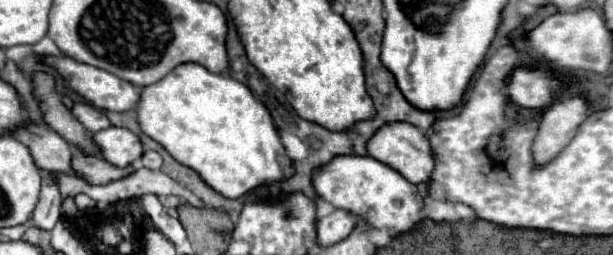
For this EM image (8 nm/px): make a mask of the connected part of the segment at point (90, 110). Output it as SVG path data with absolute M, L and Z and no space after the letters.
M83 102L75 104L75 106L73 106L73 116L83 124L83 128L85 128L89 134L99 132L99 130L111 126L109 118L107 118L101 110L97 110L95 106L91 106L91 104L83 104Z

